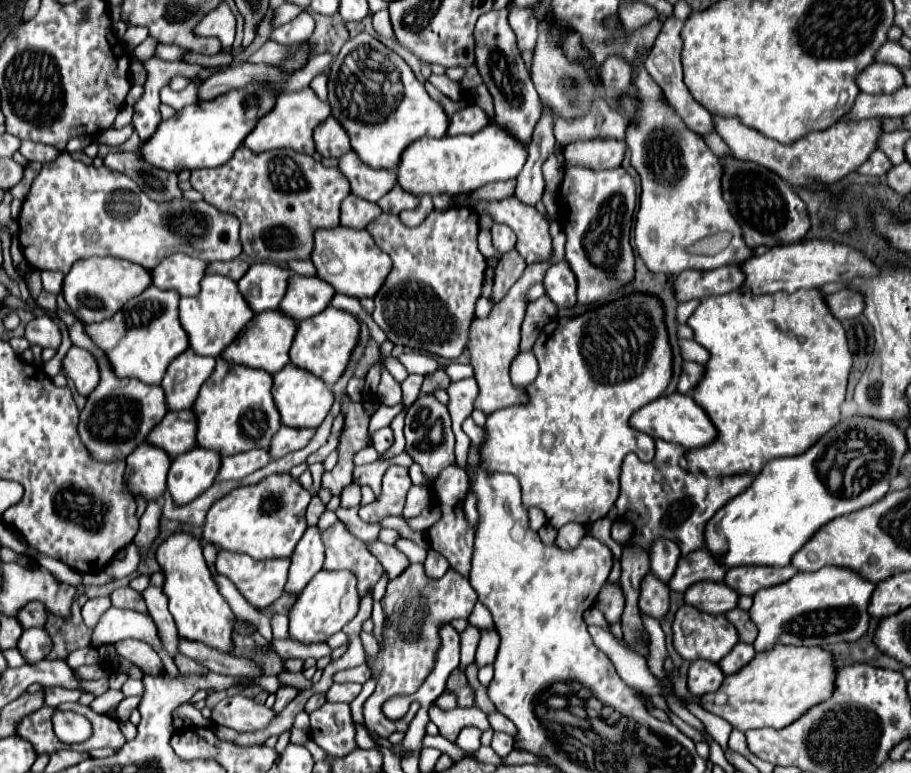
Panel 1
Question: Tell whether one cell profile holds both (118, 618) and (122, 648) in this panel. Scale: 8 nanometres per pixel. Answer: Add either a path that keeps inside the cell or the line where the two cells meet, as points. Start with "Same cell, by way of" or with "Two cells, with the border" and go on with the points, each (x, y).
Two cells, with the border (115, 644), (123, 639), (130, 638), (146, 640), (159, 654), (164, 670)

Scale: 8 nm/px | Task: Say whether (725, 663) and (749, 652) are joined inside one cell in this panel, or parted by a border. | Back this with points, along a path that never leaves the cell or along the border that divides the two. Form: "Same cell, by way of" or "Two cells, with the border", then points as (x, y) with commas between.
Same cell, by way of (735, 652)

